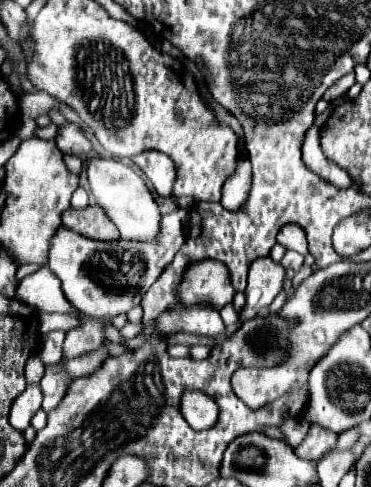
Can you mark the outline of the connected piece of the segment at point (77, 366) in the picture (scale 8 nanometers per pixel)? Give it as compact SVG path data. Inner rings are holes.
M100 345L96 351L84 353L84 355L74 357L74 359L68 359L66 361L66 373L74 375L74 377L86 377L86 375L94 373L94 369L102 367L102 361L106 361L108 355L110 355L108 347Z

